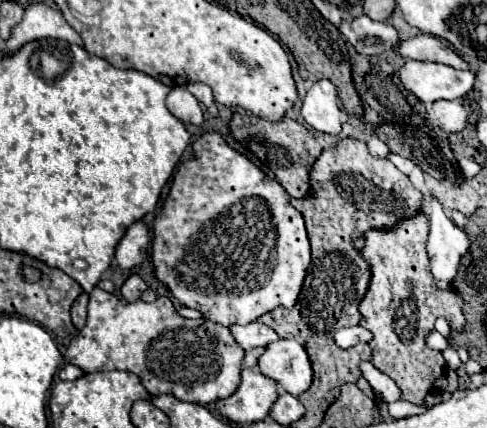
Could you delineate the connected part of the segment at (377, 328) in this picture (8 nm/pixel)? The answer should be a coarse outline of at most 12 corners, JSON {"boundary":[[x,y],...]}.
{"boundary":[[427,216],[365,232],[359,306],[373,366],[421,406],[445,372],[435,320],[463,332],[433,290]]}

